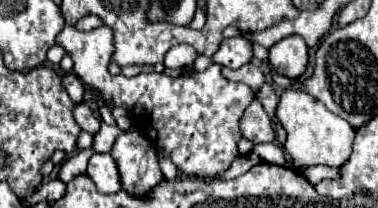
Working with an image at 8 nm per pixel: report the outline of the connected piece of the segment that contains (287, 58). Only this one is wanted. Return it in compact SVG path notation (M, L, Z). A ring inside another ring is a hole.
M288 35L274 43L268 51L270 65L284 77L300 77L308 65L308 47L302 37Z

